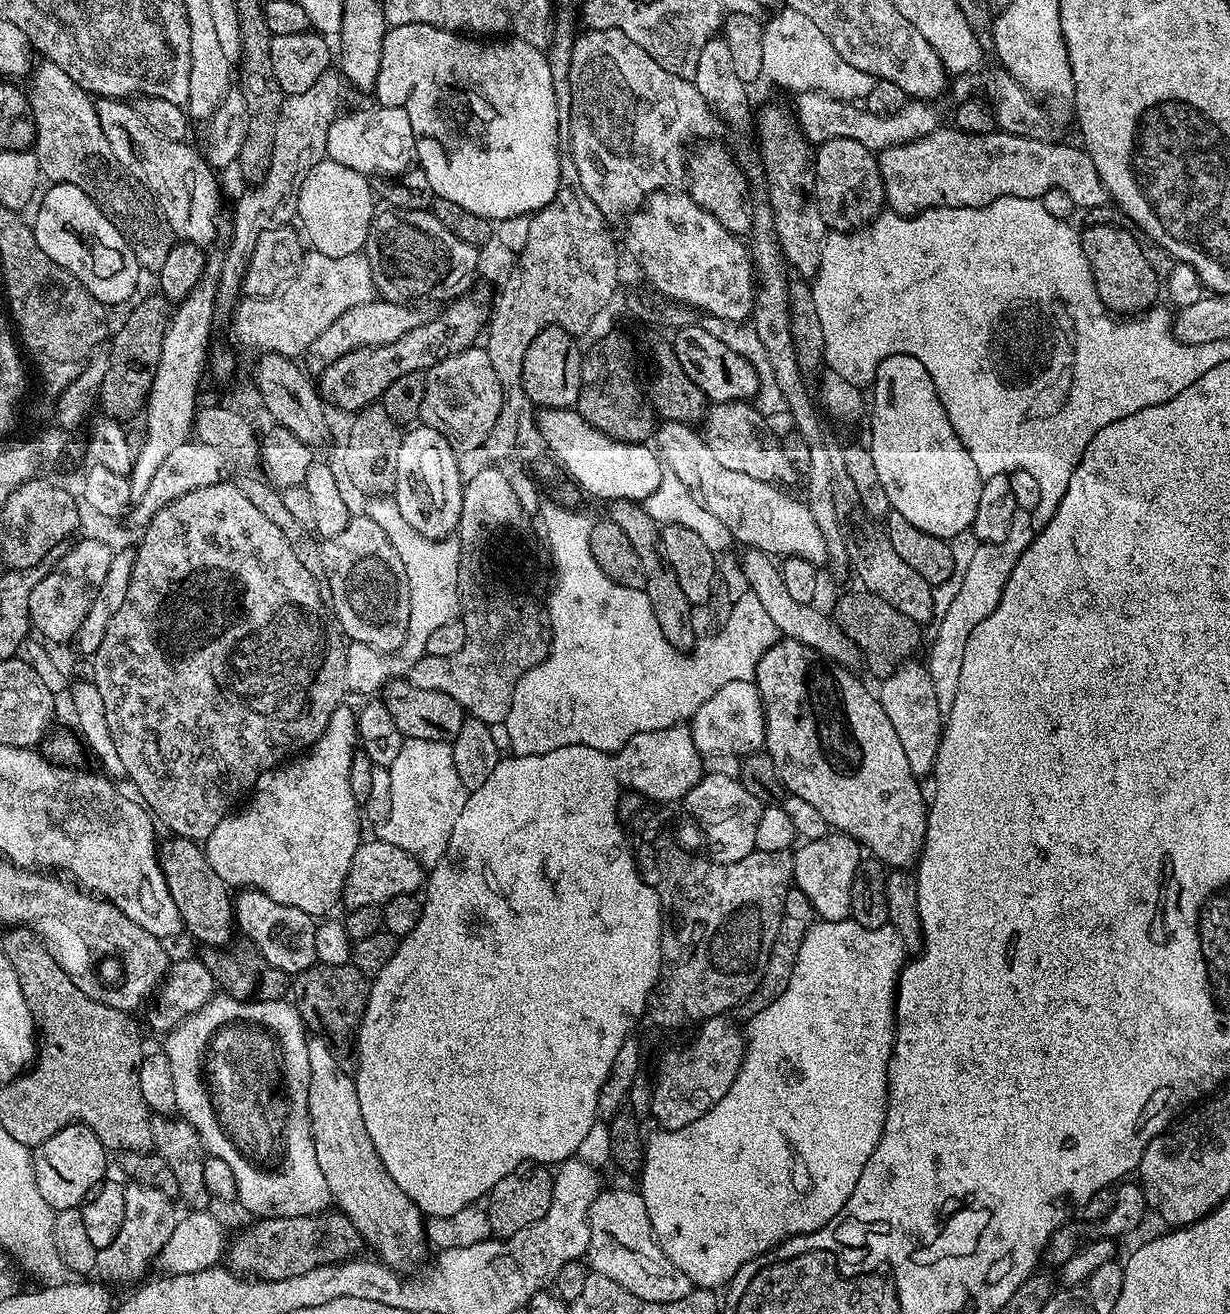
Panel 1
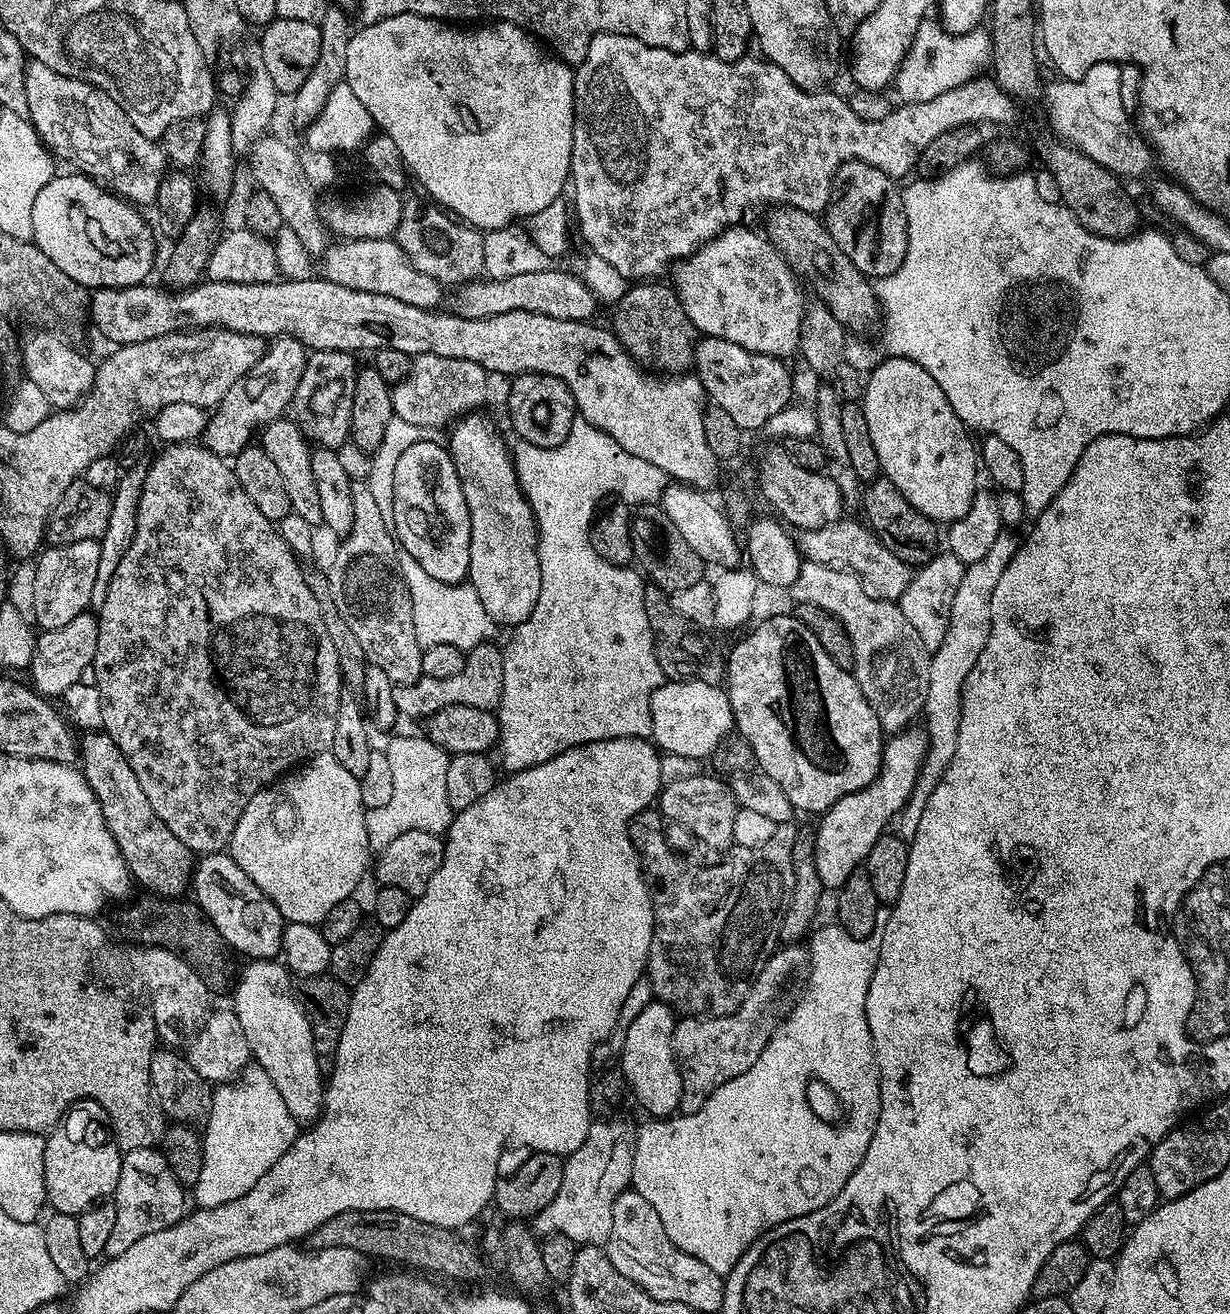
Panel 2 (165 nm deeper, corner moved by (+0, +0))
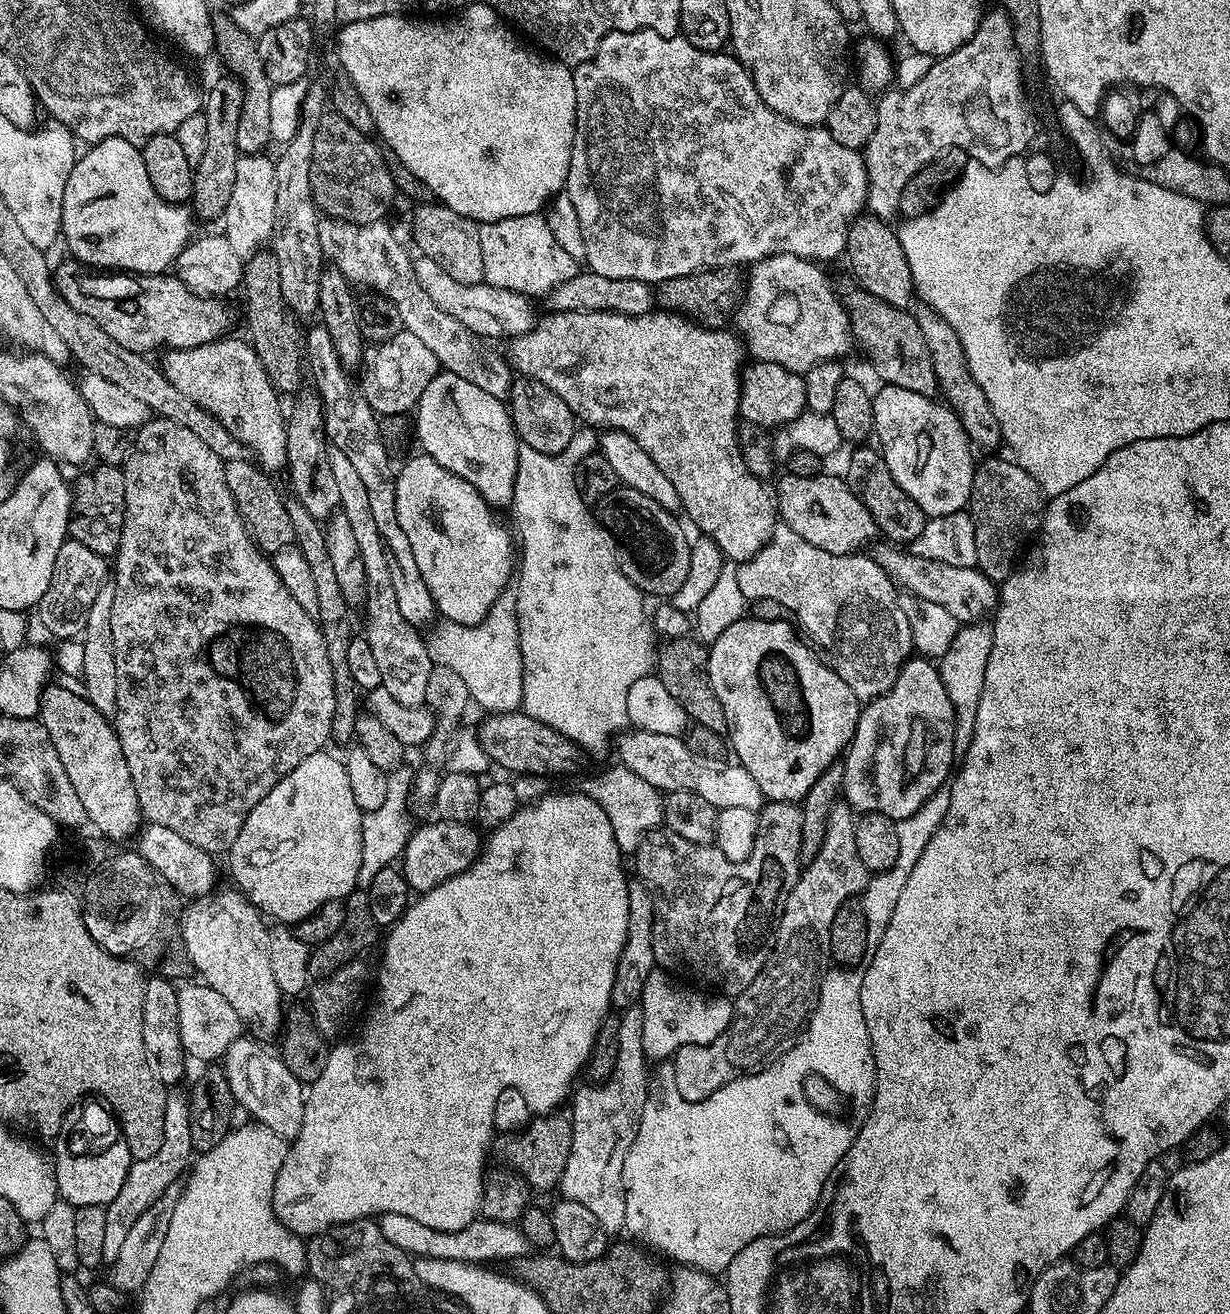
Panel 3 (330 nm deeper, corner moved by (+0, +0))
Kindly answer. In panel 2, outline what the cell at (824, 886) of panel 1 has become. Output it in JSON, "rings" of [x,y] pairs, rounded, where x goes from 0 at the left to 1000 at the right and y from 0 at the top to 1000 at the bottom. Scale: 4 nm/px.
{"rings":[[[742,553],[736,554],[734,557],[729,557],[721,561],[719,567],[719,576],[715,581],[715,588],[711,595],[694,604],[688,604],[678,610],[673,617],[666,622],[667,628],[662,630],[663,638],[663,661],[665,668],[668,668],[671,677],[682,677],[691,668],[691,665],[697,663],[705,655],[707,647],[714,638],[720,635],[721,629],[724,624],[728,625],[735,616],[735,611],[741,607],[741,602],[745,597],[745,593],[748,589],[748,584],[754,574],[754,558],[750,553]]]}

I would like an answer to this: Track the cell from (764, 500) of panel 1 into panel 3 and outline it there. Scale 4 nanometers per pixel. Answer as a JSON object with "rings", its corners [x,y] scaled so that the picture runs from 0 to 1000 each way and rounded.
{"rings":[[[725,412],[713,413],[711,417],[711,425],[729,448],[741,454],[753,455],[754,458],[763,458],[763,461],[776,467],[776,470],[781,476],[799,473],[809,467],[811,459],[811,442],[805,441],[796,432],[772,431],[772,428],[757,427],[755,425],[747,424],[746,422],[736,419]]]}

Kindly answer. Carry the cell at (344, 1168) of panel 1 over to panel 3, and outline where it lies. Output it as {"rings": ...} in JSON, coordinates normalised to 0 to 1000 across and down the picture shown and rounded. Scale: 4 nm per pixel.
{"rings":[[[191,674],[176,675],[172,680],[157,684],[154,688],[156,689],[149,692],[146,707],[156,736],[161,743],[163,740],[162,745],[177,753],[177,756],[180,756],[180,760],[184,760],[184,763],[190,766],[193,775],[198,776],[202,783],[206,782],[209,785],[206,785],[209,789],[224,789],[228,785],[233,767],[232,765],[228,765],[229,756],[226,753],[226,747],[223,747],[223,738],[220,738],[219,704],[215,698]]]}

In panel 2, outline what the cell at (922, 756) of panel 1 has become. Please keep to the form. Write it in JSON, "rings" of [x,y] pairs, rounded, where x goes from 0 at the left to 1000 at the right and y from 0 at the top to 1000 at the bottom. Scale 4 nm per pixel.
{"rings":[[[659,428],[651,428],[642,453],[646,459],[662,459],[683,473],[693,490],[696,518],[701,528],[704,528],[704,534],[714,543],[716,555],[728,559],[742,553],[751,541],[758,503],[758,496],[746,486],[746,479],[743,479],[742,470],[737,469],[731,459],[707,455],[698,439]]]}

